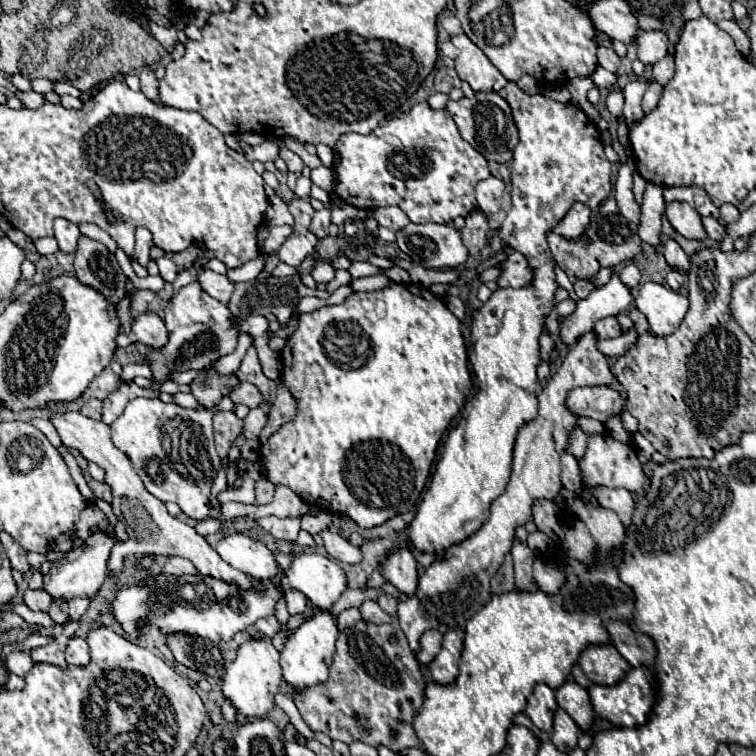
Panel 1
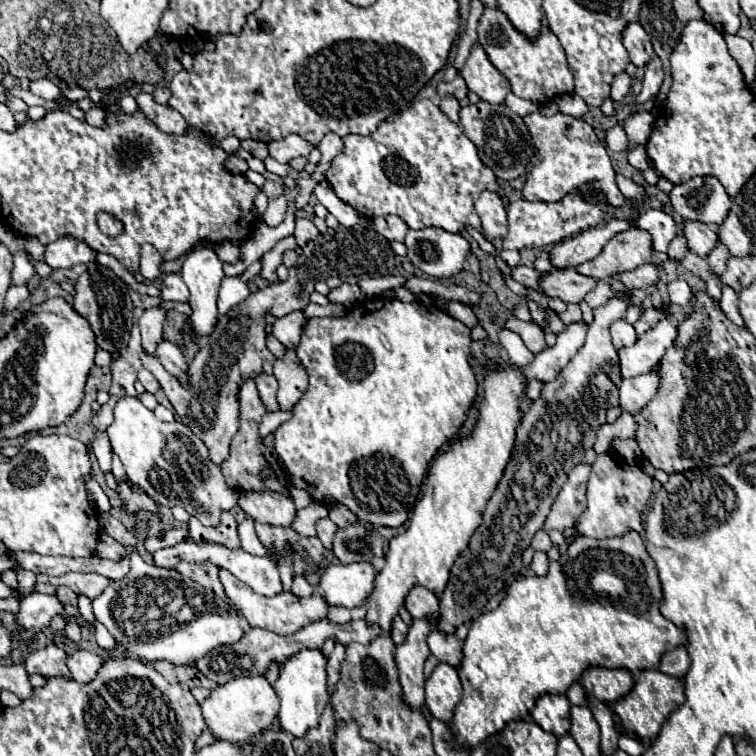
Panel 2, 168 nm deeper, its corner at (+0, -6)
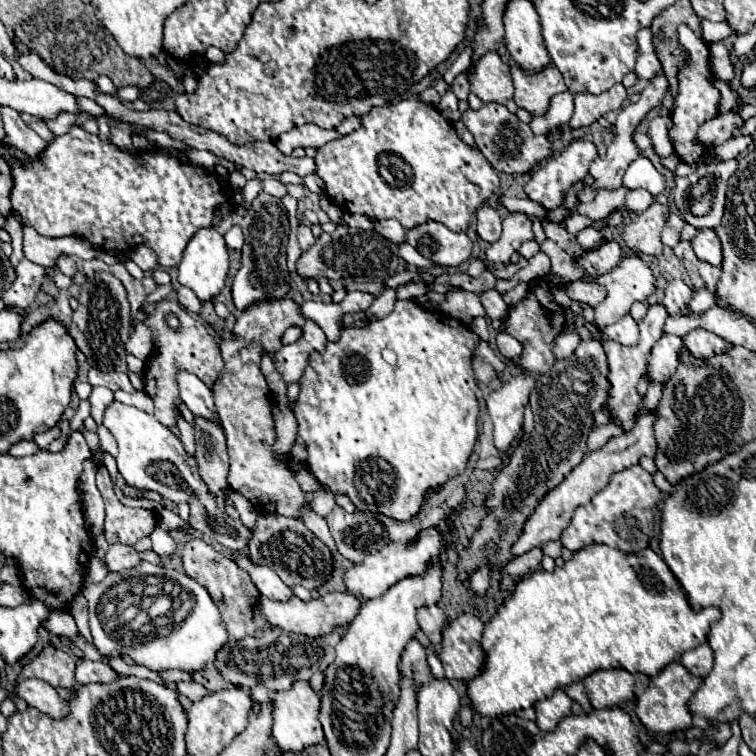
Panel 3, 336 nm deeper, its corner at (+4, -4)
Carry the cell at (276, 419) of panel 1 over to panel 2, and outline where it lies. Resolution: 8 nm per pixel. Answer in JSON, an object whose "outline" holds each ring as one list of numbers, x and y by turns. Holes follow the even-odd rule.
{"outline":[[286,350,286,354,274,362,274,376,278,380,280,410,282,412,294,410,294,406,298,404,298,398,302,398,308,386,308,376,300,366,294,350]]}

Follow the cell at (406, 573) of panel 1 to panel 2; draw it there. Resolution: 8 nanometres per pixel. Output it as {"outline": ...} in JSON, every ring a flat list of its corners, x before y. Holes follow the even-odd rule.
{"outline":[[414,586,414,590,410,590,410,594,406,596,404,606,414,618,426,618,426,616,436,618,438,616,438,598,424,586]]}

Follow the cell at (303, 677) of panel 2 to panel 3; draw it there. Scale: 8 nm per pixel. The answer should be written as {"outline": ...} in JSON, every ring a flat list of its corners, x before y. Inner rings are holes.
{"outline":[[296,682,290,690,286,692,276,692,274,694,274,728,272,736,282,752,300,752,304,748,316,746,324,742,324,732,318,722,318,712,320,712,320,698,318,694,310,688,308,682]]}

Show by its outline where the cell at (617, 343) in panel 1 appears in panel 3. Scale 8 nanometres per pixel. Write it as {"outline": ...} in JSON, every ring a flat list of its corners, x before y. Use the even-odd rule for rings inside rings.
{"outline":[[704,288,704,290,700,290,700,292,694,294,694,298,692,298,692,302,690,302,690,312,692,312,692,314,698,314,698,312,704,312,704,310,712,308,714,304,716,304,714,294]]}

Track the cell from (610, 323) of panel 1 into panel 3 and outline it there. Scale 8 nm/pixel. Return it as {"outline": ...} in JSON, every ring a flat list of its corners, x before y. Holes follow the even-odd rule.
{"outline":[[626,314,626,316,622,316,618,322,614,322,614,324,608,324,606,328,604,328,604,332,614,340,614,342,618,342,618,344,624,344,624,346,634,346,634,344,638,344,638,324,636,324,636,320,630,316,630,314]]}

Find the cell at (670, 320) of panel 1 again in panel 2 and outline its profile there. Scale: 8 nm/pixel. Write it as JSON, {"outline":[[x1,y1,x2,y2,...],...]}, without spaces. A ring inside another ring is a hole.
{"outline":[[664,314,660,322,652,330,648,330,632,348,618,350,622,378,646,374,654,366,658,366,660,358,674,344,676,336,678,336,678,330,674,322,670,320,668,314]]}

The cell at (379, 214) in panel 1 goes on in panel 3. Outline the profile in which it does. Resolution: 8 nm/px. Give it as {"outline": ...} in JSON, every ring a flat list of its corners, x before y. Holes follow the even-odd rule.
{"outline":[[394,218,378,220,376,222,376,232,382,234,384,238,388,238,394,244,402,244,406,240,406,228,398,220,394,220]]}

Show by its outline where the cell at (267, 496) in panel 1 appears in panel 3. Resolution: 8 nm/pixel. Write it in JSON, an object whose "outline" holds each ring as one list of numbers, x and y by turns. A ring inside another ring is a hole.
{"outline":[[260,514,256,522,256,530,252,542,248,546,248,556,254,564,266,564,272,568,284,584,288,586,304,586,308,590,318,590,328,582,332,574,332,554,328,546,318,540,302,520,286,518,280,514]]}

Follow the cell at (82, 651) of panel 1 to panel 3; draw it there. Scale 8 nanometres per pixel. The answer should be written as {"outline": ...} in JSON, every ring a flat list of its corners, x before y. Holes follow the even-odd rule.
{"outline":[[80,660,78,666,76,666,76,682,82,686,82,684,92,684,92,682,100,682,100,684,108,684,110,680,116,680,116,672,104,664,102,660,100,662,92,662,92,660]]}

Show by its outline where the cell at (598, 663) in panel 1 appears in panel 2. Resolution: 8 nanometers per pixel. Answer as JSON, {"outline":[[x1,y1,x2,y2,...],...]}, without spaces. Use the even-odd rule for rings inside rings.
{"outline":[[594,666,582,674,580,682,586,694,598,698,600,702,616,702,632,690,634,678,626,668]]}

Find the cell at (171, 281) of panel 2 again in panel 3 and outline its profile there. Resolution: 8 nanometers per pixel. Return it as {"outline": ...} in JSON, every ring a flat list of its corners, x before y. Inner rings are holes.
{"outline":[[180,288,178,292,178,302,190,312,190,314,196,314,196,316,200,316,200,312,202,312,202,302,198,300,198,296,194,296,194,292,190,290,190,288]]}

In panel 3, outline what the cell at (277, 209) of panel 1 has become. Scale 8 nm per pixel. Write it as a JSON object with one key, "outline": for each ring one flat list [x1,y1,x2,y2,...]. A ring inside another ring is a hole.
{"outline":[[260,192,248,210,244,210,242,206,232,206,226,212,226,206,220,206,216,210,216,218,212,226,224,232,224,228,230,228,234,224,240,226,244,232,240,270,234,276,234,284,232,284,234,306,238,310,246,310,256,302,286,298,294,290,294,280,286,268,286,244,290,234,290,222,284,204,278,198]]}

